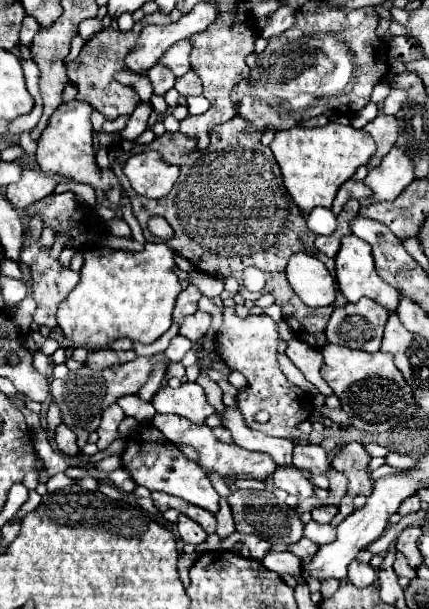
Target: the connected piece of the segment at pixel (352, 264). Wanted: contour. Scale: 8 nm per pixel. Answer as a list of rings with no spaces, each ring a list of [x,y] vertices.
[[[347,235],[341,241],[341,249],[335,257],[335,271],[337,271],[337,283],[339,283],[339,291],[345,295],[345,299],[349,303],[357,303],[361,297],[369,297],[373,301],[377,301],[379,305],[387,307],[389,311],[395,311],[399,305],[399,293],[381,281],[381,277],[375,273],[375,265],[373,265],[373,255],[371,255],[371,245],[367,245],[363,239],[355,237],[355,235]]]

